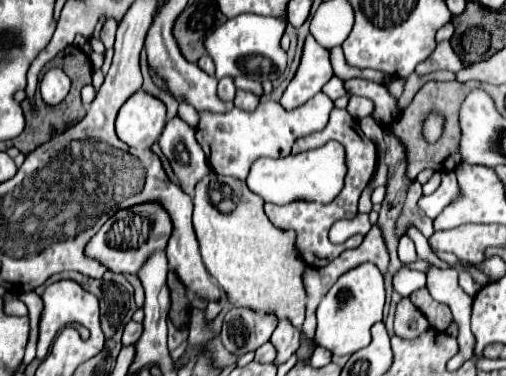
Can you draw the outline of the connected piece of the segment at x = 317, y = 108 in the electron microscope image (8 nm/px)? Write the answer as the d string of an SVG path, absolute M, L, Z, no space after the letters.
M318 92L306 104L286 110L280 102L260 102L254 112L246 112L240 108L232 108L224 114L214 112L198 112L200 122L196 126L196 140L202 146L210 168L224 176L234 176L238 180L246 180L250 164L256 158L284 158L290 154L296 138L318 132L328 122L330 110L334 108L332 100Z

